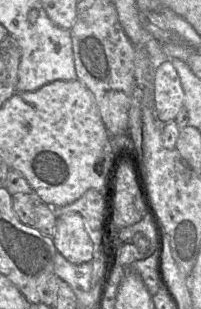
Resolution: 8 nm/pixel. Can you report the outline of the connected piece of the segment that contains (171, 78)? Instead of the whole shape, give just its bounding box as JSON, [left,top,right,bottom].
[153,60,184,122]

